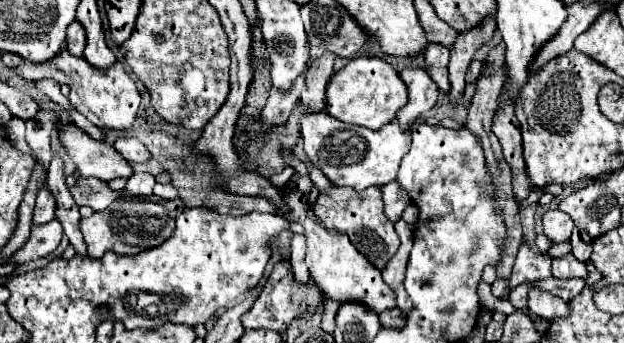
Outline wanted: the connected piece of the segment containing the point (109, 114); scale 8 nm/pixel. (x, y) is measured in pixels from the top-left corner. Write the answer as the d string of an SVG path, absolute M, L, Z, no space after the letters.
M64 42L61 52L57 54L57 60L49 60L49 64L21 64L17 68L17 74L25 80L41 80L41 78L53 78L59 84L67 84L71 88L69 104L83 114L91 124L95 124L101 130L129 130L135 122L135 114L141 102L141 94L131 80L131 76L125 72L121 62L115 62L113 68L107 72L97 72L81 60L81 56L69 56Z

